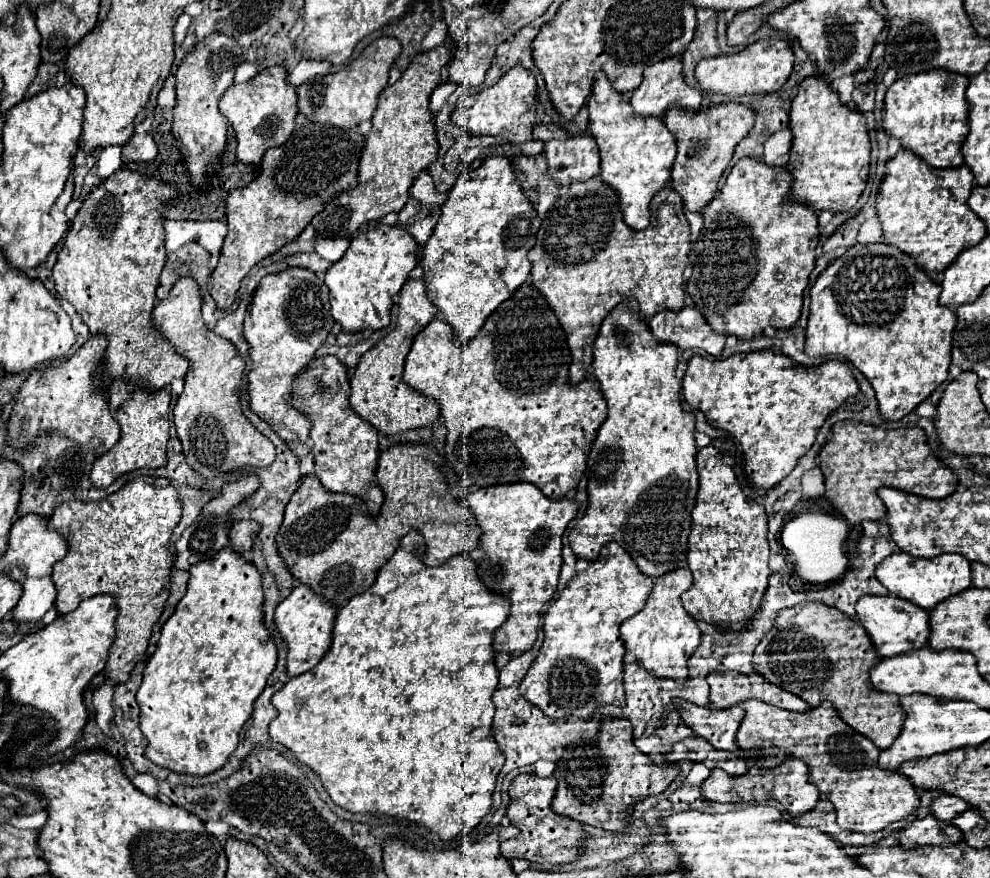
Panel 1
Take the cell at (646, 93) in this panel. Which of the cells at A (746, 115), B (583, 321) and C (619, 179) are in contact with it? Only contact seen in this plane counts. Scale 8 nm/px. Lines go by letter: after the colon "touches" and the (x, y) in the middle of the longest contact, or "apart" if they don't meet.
A: touches (682, 108)
B: apart
C: touches (639, 114)

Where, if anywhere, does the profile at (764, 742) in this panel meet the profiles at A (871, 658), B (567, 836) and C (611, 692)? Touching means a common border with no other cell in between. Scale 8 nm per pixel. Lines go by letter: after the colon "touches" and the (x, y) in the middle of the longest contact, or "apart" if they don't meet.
A: touches (864, 736)
B: apart
C: apart

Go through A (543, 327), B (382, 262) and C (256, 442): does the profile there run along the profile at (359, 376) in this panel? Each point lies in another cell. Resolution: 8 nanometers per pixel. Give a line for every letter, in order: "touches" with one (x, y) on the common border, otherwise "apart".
A: touches (403, 370)
B: touches (399, 290)
C: apart

